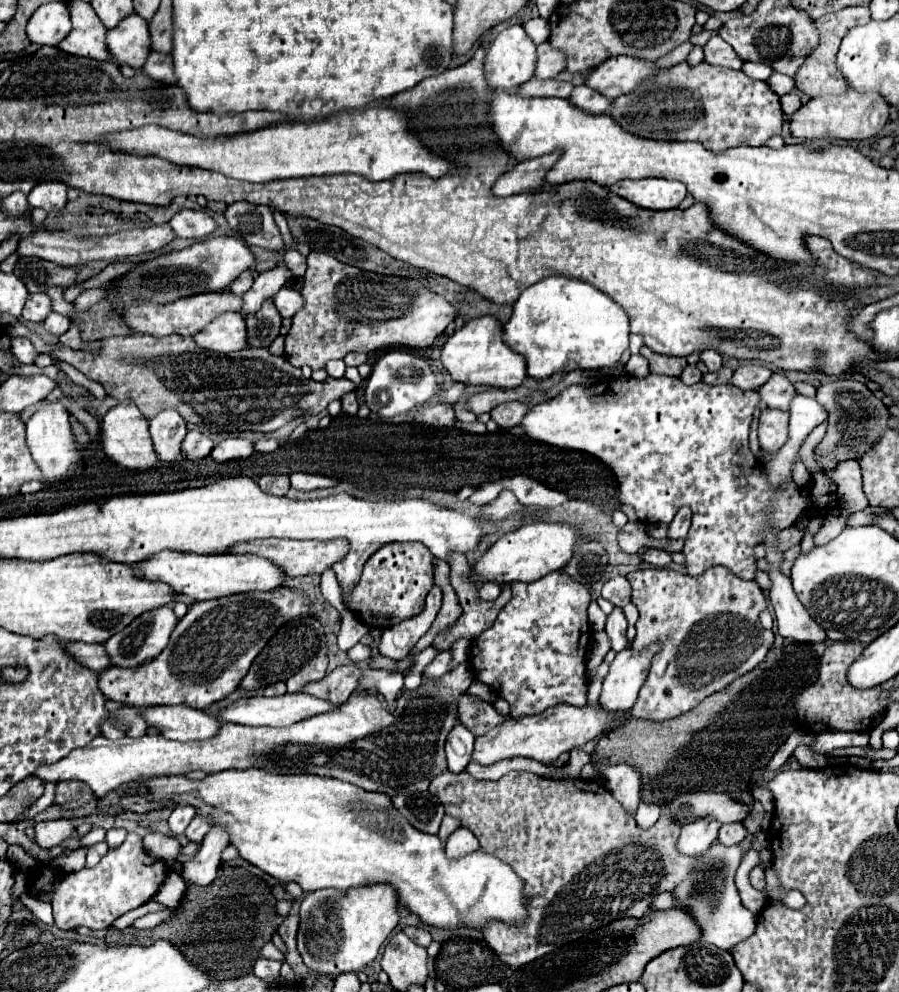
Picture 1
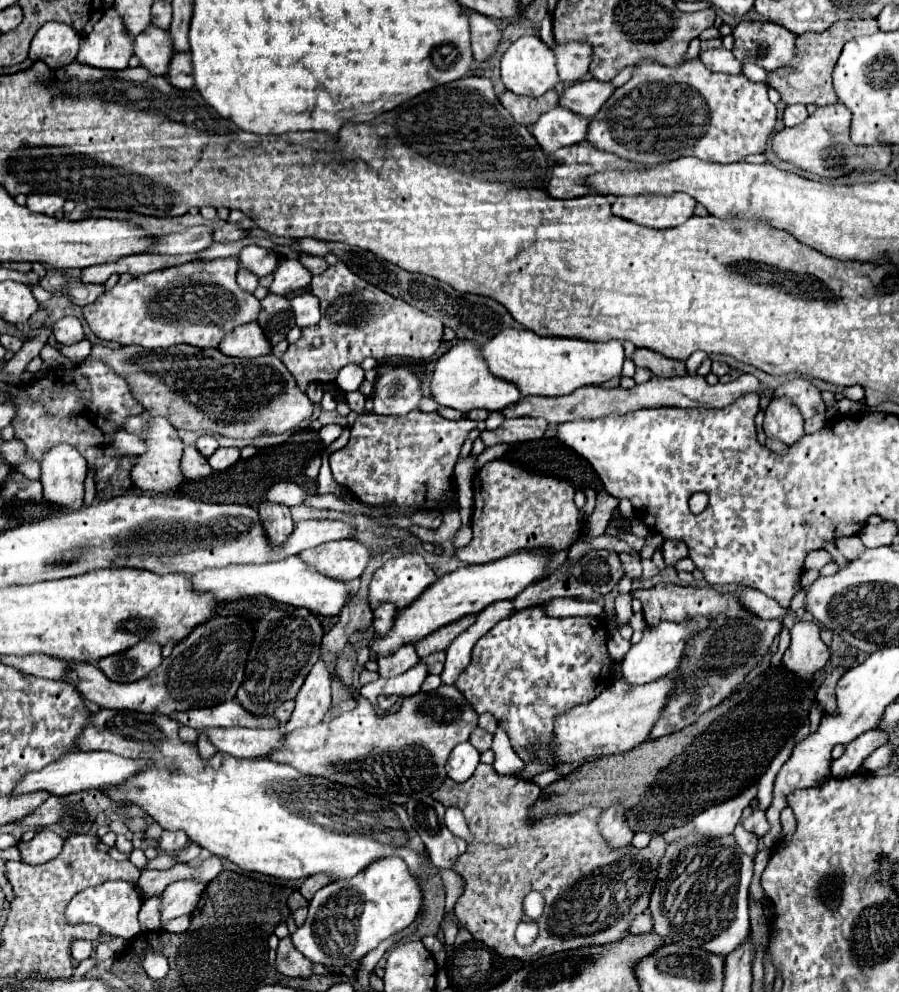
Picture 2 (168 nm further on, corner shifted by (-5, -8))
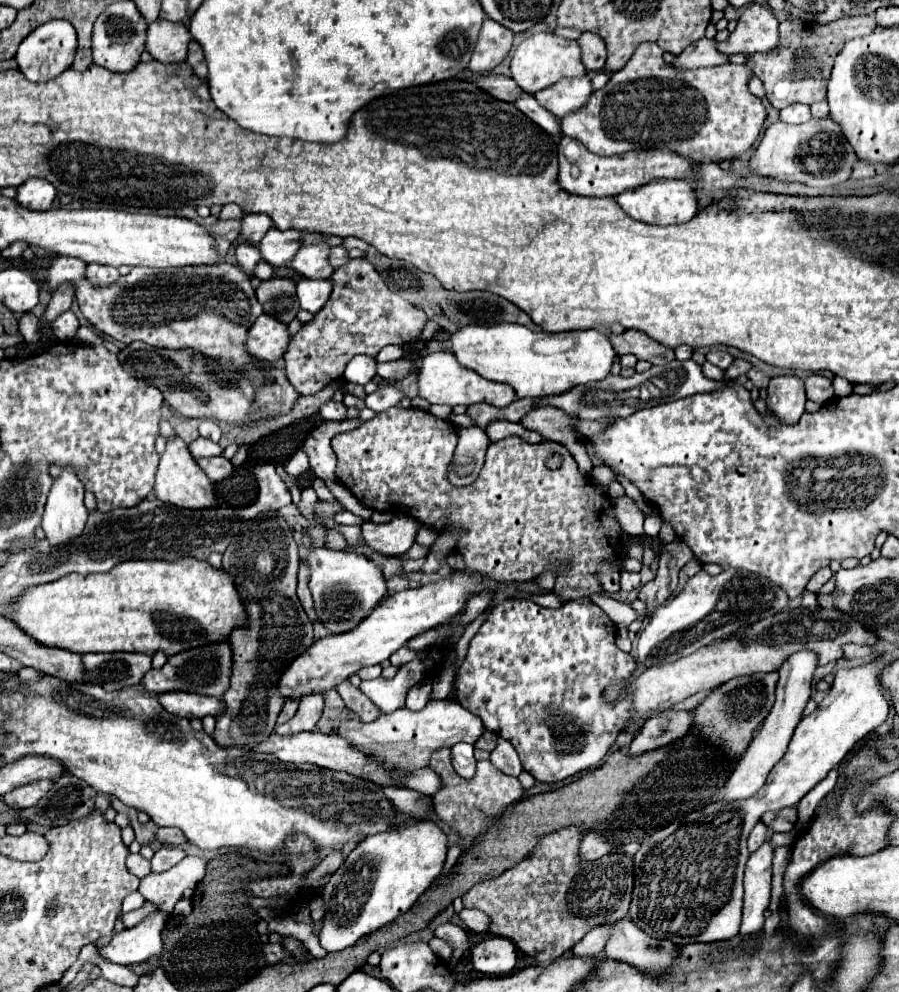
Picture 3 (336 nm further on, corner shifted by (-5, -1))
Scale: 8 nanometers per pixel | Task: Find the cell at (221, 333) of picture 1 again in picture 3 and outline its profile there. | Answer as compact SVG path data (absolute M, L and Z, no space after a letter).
M264 313L250 327L248 339L246 339L248 351L254 357L258 357L262 361L270 361L270 363L274 363L276 359L280 359L286 353L288 343L290 343L288 325L280 323L278 319L272 319L270 315L264 315Z

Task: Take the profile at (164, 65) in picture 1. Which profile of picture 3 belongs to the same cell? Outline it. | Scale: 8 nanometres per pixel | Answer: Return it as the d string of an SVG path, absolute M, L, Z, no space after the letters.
M190 41L186 63L194 69L194 73L196 73L198 77L206 79L206 75L208 75L208 67L204 67L204 51L200 51L200 43Z

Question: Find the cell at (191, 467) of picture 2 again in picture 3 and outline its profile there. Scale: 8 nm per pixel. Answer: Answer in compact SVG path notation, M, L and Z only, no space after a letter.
M210 457L210 459L196 459L196 463L200 465L200 469L212 479L212 481L222 481L228 475L232 475L234 467L226 457Z

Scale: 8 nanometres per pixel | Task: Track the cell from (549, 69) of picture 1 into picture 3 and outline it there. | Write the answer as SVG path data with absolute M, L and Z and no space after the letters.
M582 33L578 39L578 45L582 47L582 63L588 71L602 71L606 63L606 43L594 35L594 33Z

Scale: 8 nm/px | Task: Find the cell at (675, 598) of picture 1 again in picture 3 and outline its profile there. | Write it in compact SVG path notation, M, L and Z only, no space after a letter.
M662 711L658 717L646 719L630 745L628 755L640 755L682 739L690 723L692 715L688 711Z

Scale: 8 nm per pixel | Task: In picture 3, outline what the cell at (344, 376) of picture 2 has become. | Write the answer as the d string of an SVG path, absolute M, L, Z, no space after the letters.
M356 355L346 365L346 371L344 371L344 379L358 385L366 385L374 377L376 377L376 359L368 355Z

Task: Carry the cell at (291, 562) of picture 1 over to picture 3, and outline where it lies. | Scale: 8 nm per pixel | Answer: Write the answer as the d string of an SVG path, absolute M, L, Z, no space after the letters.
M398 515L388 523L364 523L362 535L366 547L382 555L404 555L416 541L420 523L410 515Z

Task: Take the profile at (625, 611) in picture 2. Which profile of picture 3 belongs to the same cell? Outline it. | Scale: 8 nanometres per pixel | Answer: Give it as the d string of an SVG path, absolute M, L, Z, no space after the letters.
M622 571L622 579L620 579L622 589L636 589L640 587L640 573L630 573L630 571Z

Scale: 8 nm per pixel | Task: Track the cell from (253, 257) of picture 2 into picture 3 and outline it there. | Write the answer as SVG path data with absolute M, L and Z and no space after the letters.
M272 227L260 241L258 249L262 253L262 259L266 259L272 267L282 267L292 261L292 257L300 249L300 241L302 241L300 231L294 231L294 229L280 231Z

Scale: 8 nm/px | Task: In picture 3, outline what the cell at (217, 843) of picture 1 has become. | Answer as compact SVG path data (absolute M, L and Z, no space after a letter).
M156 909L154 915L150 915L140 925L136 925L128 931L116 933L108 945L96 943L98 955L112 963L122 963L122 965L142 963L150 957L160 955L162 953L160 931L162 931L166 919L168 919L168 913Z

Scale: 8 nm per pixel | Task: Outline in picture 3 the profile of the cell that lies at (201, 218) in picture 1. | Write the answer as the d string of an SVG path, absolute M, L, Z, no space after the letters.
M244 215L242 219L242 231L240 231L240 241L258 245L262 235L272 229L274 223L268 219L268 215Z

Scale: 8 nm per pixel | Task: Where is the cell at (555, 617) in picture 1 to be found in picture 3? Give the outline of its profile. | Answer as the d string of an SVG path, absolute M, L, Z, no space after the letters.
M506 599L506 601L502 601L490 609L480 631L474 635L474 639L470 643L468 655L466 655L460 671L458 671L458 703L462 707L466 707L468 711L472 711L474 715L478 715L484 721L488 731L510 741L512 747L520 755L524 771L528 771L536 781L540 781L540 783L564 781L564 779L568 779L580 771L596 767L604 759L604 755L608 753L608 749L612 747L616 737L624 731L624 723L628 723L628 719L632 719L632 703L628 703L628 699L624 701L624 707L608 707L608 703L604 703L604 687L612 687L612 683L622 683L624 679L630 679L632 673L636 671L634 657L630 653L620 651L614 645L614 635L616 635L616 627L612 625L610 617L598 605L594 605L590 599L568 601L560 609L546 609L546 607L540 607L540 605L536 605L532 601L524 601L524 599L520 599L520 601Z

